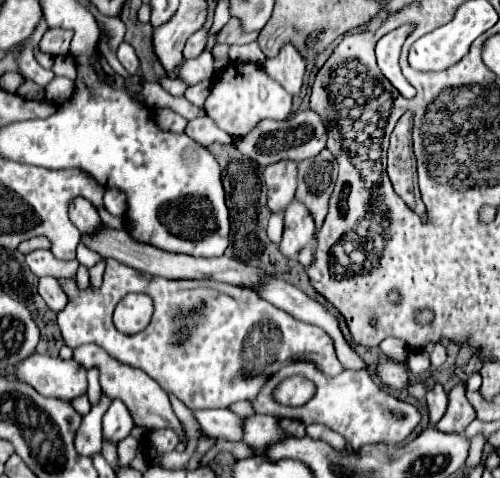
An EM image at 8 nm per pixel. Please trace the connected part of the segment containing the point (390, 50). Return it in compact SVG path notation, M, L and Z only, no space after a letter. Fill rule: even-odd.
M402 25L398 31L392 31L390 35L384 35L378 45L376 45L376 57L378 57L378 67L382 75L402 93L402 97L414 97L416 89L406 81L406 77L400 71L398 57L400 57L400 47L406 41L406 35L414 29L414 25Z

